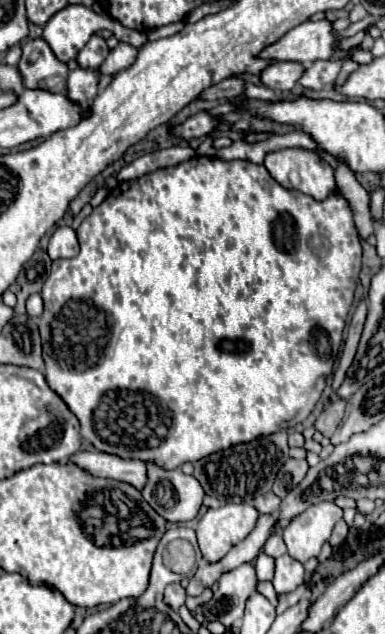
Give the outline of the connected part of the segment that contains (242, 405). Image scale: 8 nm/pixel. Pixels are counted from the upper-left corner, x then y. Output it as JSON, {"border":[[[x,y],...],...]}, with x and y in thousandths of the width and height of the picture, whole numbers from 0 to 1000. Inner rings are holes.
{"border":[[[509,244],[452,263],[426,263],[348,285],[306,289],[213,349],[197,368],[208,399],[187,409],[140,412],[109,453],[114,497],[99,503],[99,516],[119,569],[119,601],[203,658],[213,670],[208,686],[218,696],[239,699],[244,708],[317,724],[410,730],[410,737],[442,743],[483,727],[509,730],[556,711],[582,711],[618,699],[649,699],[649,692],[665,692],[670,686],[706,686],[753,670],[774,670],[810,651],[878,563],[888,522],[940,424],[940,386],[909,320],[899,320],[878,301],[857,304],[842,317],[821,317],[795,304],[732,295],[701,279],[686,260]],[[821,371],[852,380],[842,402],[821,402],[805,390],[805,377]]]}

